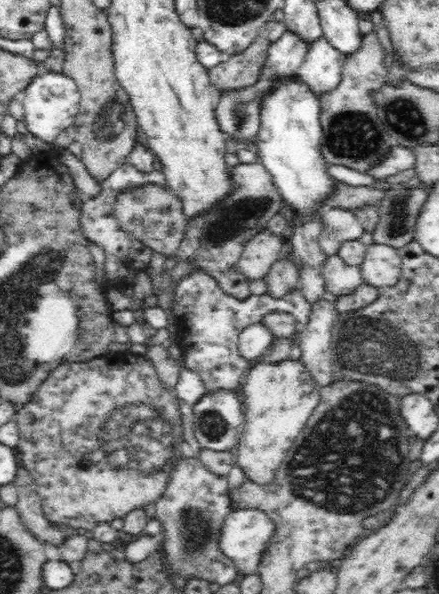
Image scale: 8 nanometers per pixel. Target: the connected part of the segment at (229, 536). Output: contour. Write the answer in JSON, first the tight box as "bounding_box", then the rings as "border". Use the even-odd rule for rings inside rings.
{"bounding_box":[221,507,277,575],"border":[[[236,507],[225,518],[221,529],[221,550],[234,563],[236,575],[247,575],[258,571],[258,565],[277,533],[277,522],[257,507]]]}

